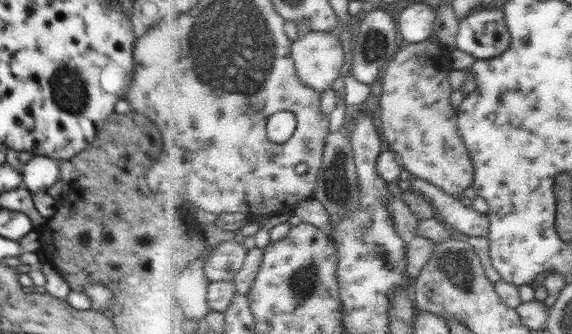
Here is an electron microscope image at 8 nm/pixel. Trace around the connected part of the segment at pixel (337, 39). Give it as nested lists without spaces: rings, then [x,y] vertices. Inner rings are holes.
[[[307,30],[298,40],[294,41],[293,53],[298,75],[309,84],[309,87],[315,87],[317,91],[323,93],[333,89],[333,85],[341,77],[341,71],[345,65],[345,49],[343,49],[343,41],[337,31]]]

